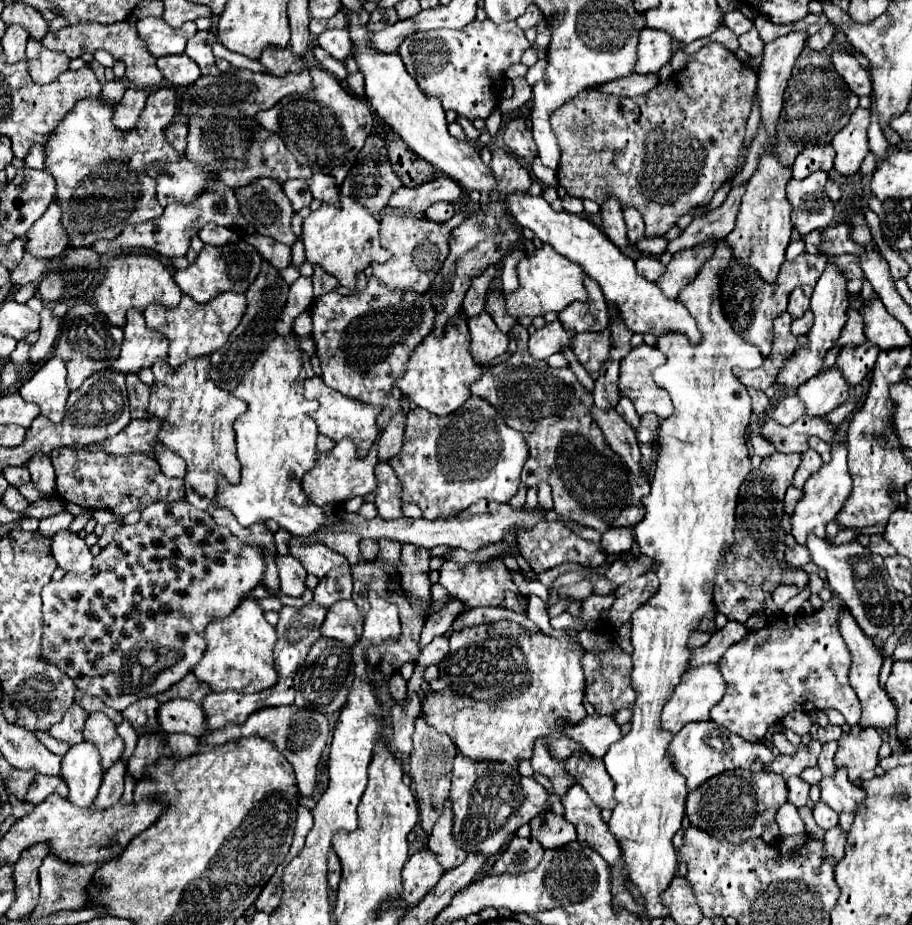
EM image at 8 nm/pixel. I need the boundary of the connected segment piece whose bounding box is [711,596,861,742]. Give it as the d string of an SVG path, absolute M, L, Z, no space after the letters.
M833 596L813 616L779 614L773 624L767 624L763 630L749 632L743 640L735 642L719 660L721 674L727 682L727 692L723 700L711 710L711 720L749 742L761 742L767 728L773 722L783 720L791 710L811 712L835 708L845 716L849 726L855 726L861 716L861 704L857 704L857 694L849 686L851 652L845 648L845 640L839 636L839 616L843 610L845 608L841 602Z

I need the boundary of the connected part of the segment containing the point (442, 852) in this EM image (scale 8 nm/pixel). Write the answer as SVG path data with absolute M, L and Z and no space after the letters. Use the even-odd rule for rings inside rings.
M449 798L443 804L441 816L437 818L437 824L433 826L427 846L433 848L433 852L437 854L439 862L443 864L445 870L459 866L467 856L465 850L457 848L457 842L453 840L453 810L449 804Z

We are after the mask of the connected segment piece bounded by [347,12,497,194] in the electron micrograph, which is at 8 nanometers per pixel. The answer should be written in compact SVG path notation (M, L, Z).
M369 12L361 14L347 14L349 16L349 34L353 44L357 46L357 64L359 70L365 76L365 96L375 110L379 118L383 118L395 134L399 134L405 144L423 160L433 164L439 172L445 172L457 184L461 184L465 190L479 190L483 194L493 194L497 192L497 176L493 176L491 168L481 160L481 154L469 146L463 140L453 138L447 132L447 120L445 120L445 110L441 108L441 102L435 98L427 98L417 82L409 76L405 70L405 64L399 54L385 54L369 48Z

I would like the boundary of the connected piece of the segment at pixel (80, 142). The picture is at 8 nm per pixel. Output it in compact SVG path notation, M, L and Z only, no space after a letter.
M167 86L167 88L159 88L157 92L151 92L131 132L119 132L117 128L113 128L113 112L115 112L115 106L107 104L103 100L103 94L91 96L89 100L81 100L65 116L65 120L55 128L55 132L49 138L49 144L45 146L45 152L47 152L45 170L51 172L57 182L55 198L61 202L63 224L67 228L73 248L89 248L99 238L119 236L129 224L143 224L161 216L163 206L157 202L157 196L155 196L157 178L153 178L147 170L153 166L153 162L177 162L183 158L183 154L177 152L173 146L169 146L165 138L165 128L173 122L177 114L175 88Z

